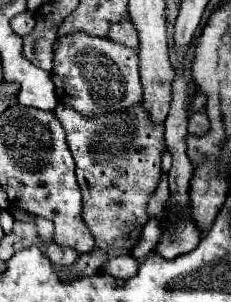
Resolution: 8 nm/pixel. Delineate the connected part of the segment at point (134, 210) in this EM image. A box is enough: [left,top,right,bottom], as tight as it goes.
[55,104,165,278]

